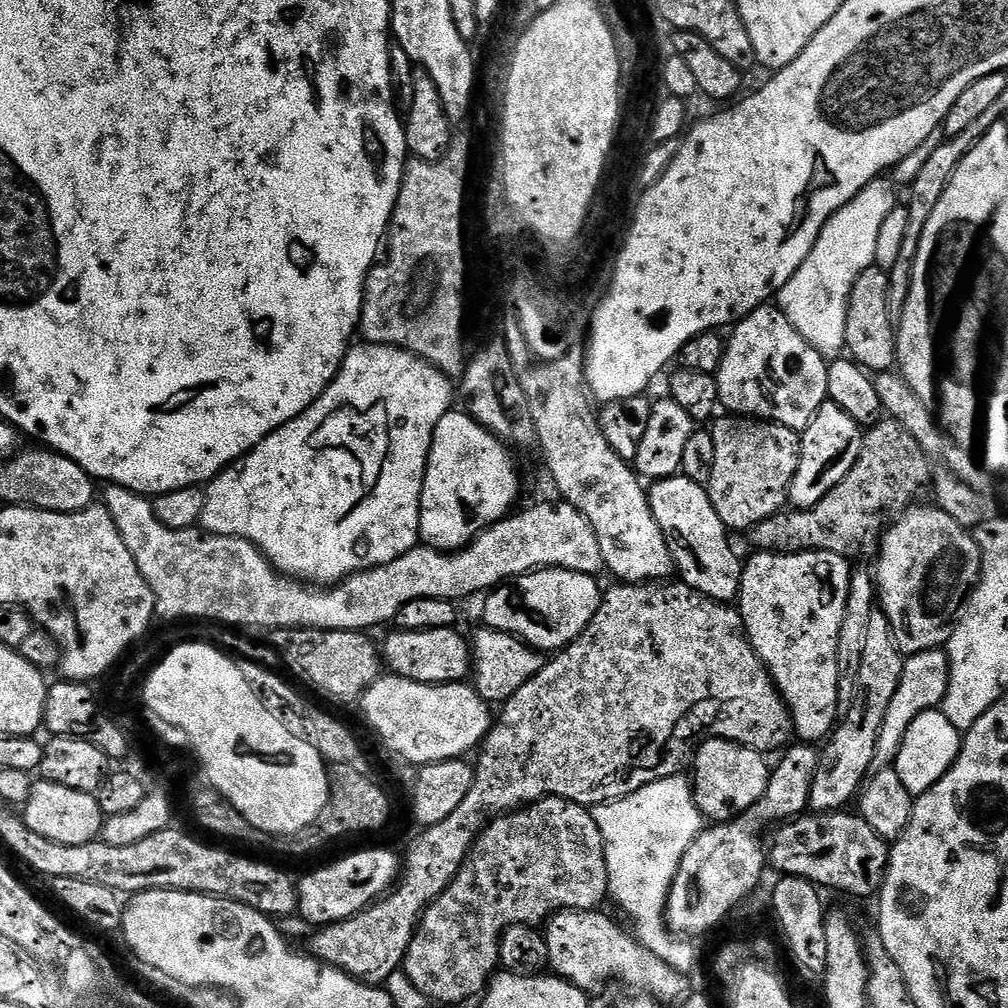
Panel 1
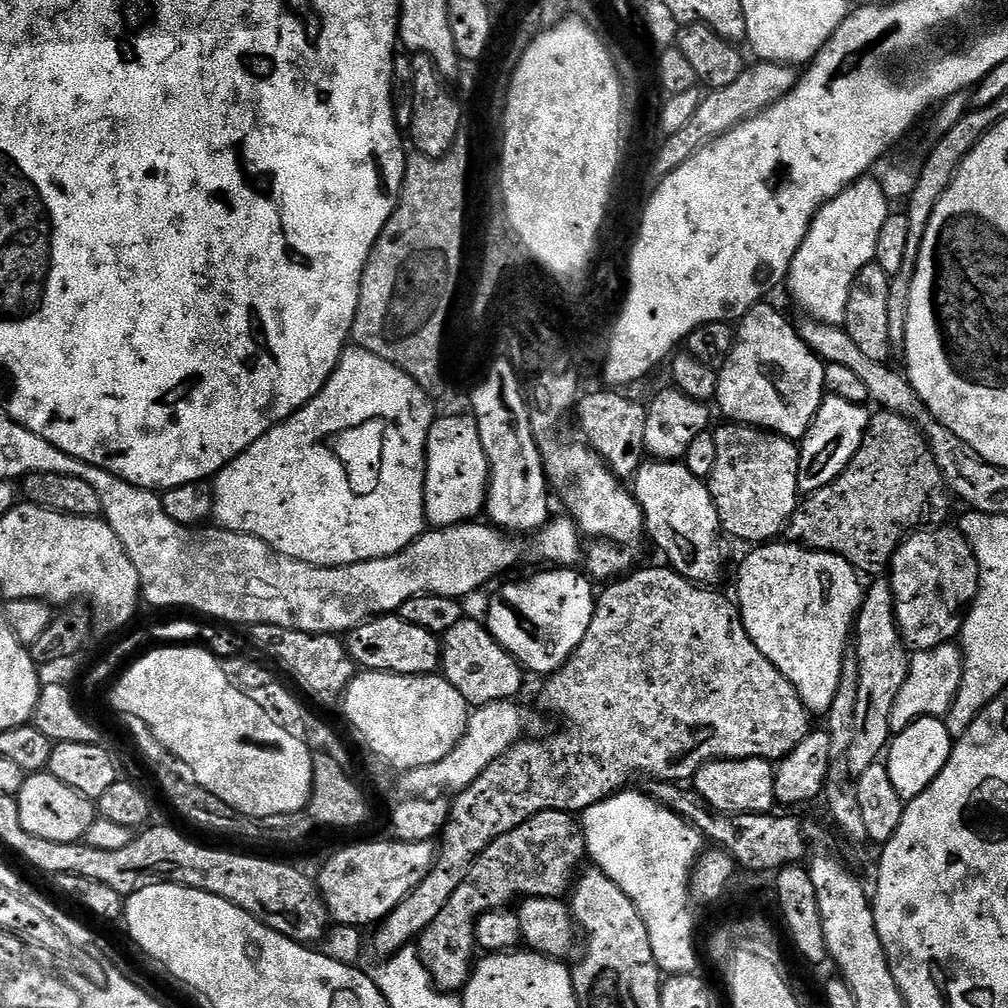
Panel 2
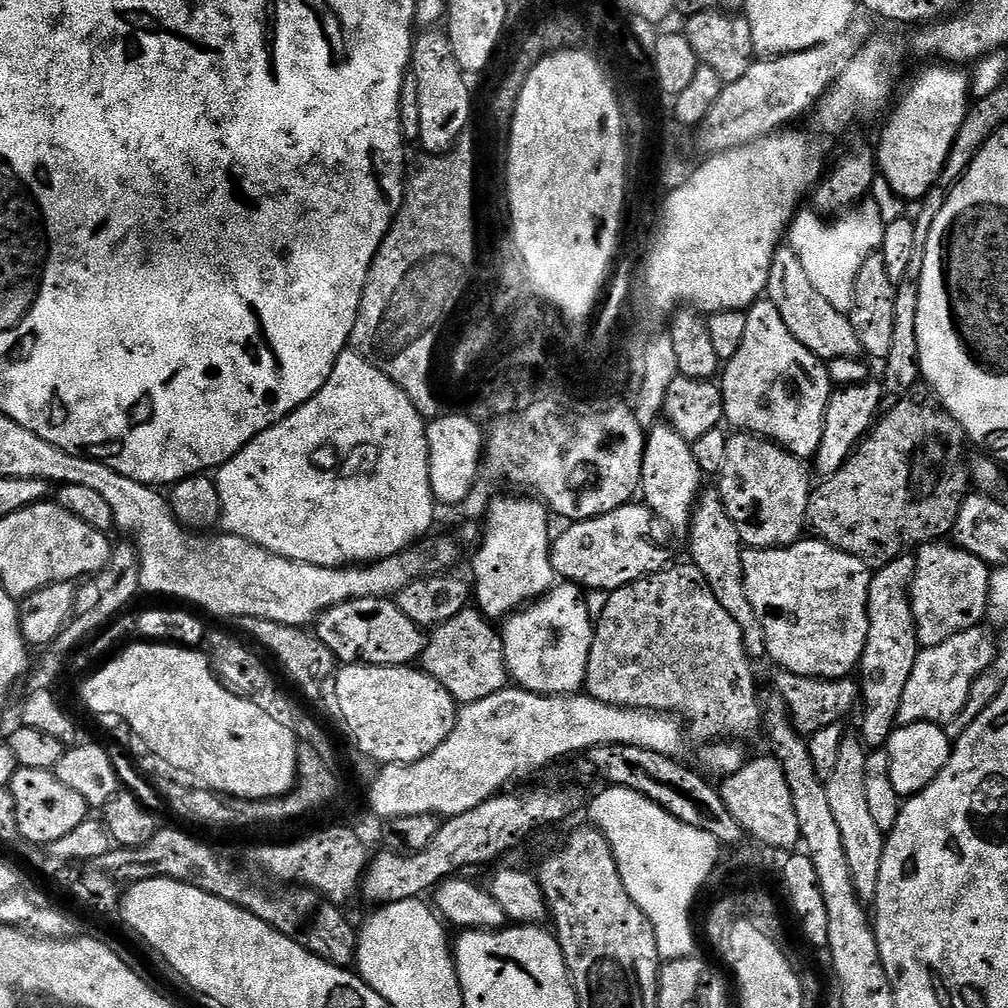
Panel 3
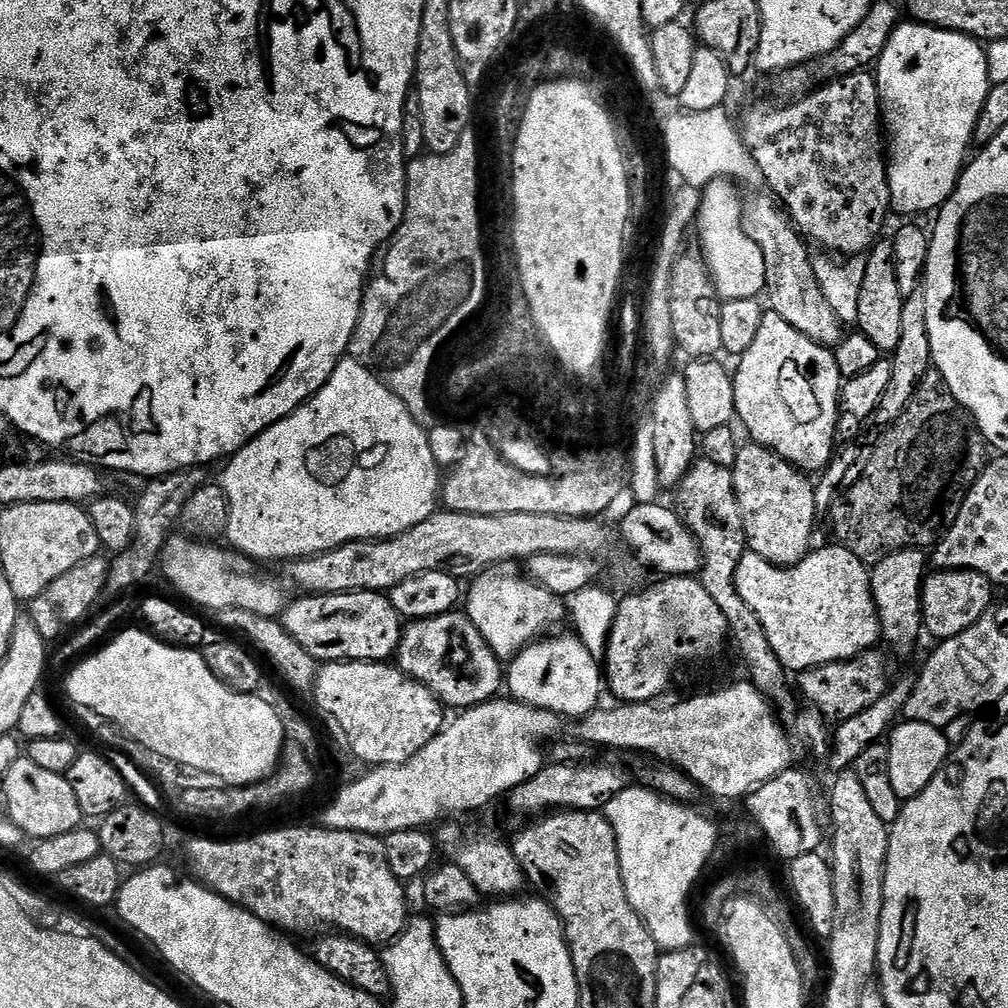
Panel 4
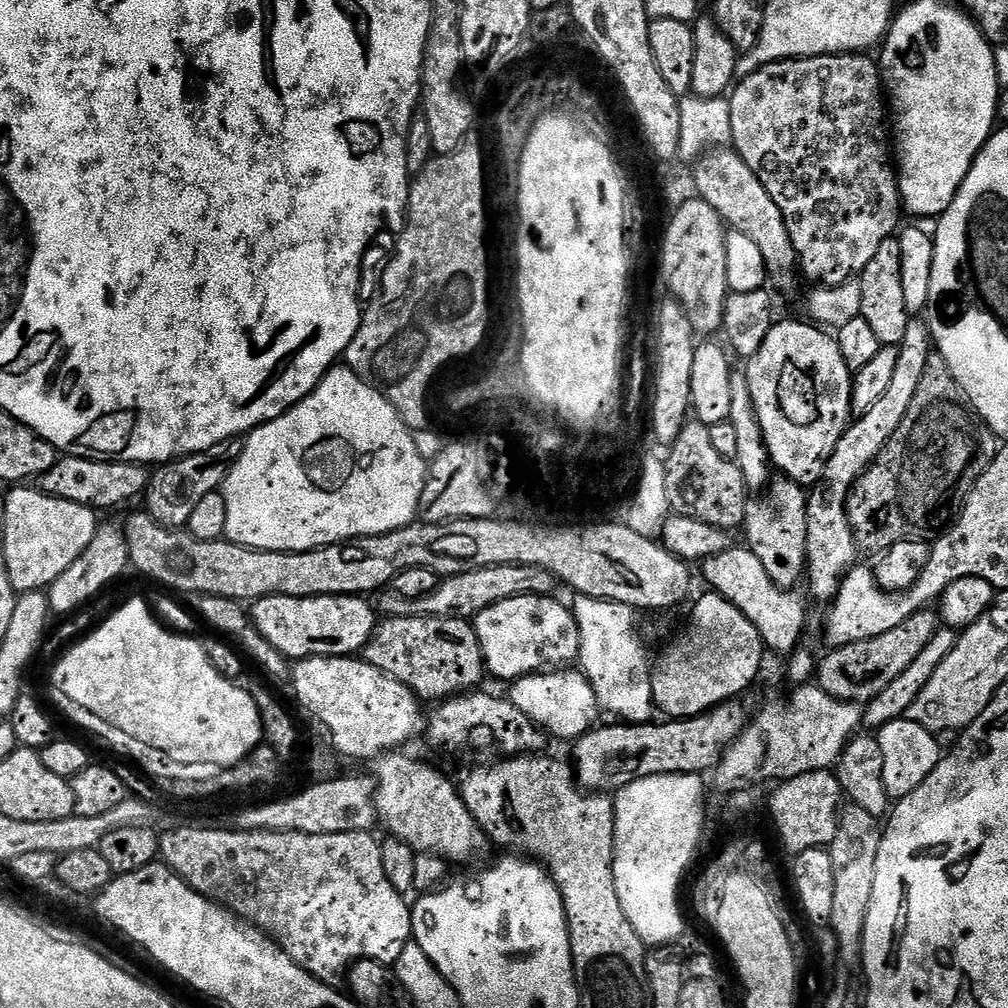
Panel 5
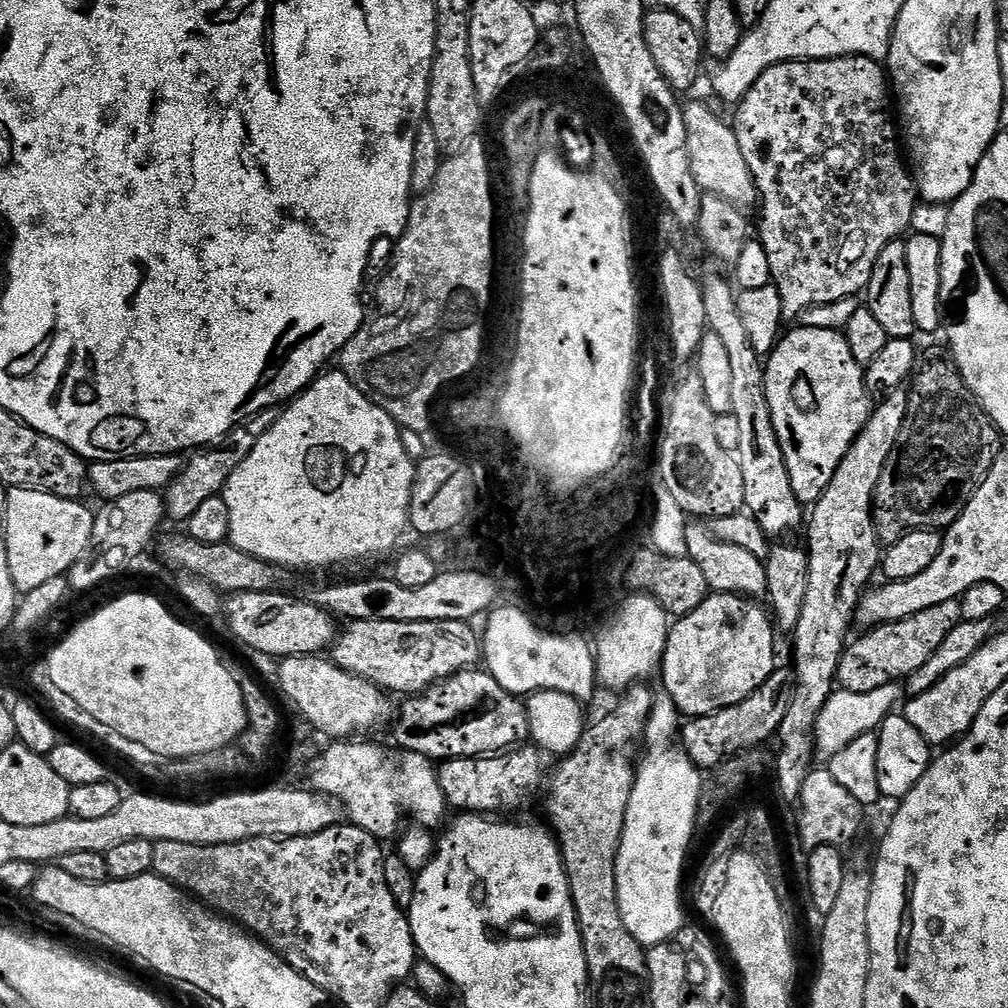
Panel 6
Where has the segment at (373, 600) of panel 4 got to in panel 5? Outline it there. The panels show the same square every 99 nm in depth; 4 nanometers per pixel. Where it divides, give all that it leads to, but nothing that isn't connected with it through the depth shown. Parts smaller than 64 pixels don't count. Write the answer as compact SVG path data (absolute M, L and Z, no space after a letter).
M267 596L251 605L252 625L289 661L299 662L315 656L351 656L363 653L376 635L378 612L359 596Z

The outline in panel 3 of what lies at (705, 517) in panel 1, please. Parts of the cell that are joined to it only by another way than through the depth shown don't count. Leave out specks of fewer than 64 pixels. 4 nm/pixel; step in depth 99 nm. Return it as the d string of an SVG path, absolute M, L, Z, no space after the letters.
M657 422L647 429L644 441L644 457L642 458L642 478L640 492L643 503L673 534L687 533L692 523L692 509L702 491L702 473L698 462L694 462L694 450L691 443L678 430L674 430L666 422Z

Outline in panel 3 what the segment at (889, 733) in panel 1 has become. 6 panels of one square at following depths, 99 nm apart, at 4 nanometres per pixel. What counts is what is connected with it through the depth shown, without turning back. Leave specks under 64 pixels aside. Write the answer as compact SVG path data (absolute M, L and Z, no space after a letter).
M977 626L938 646L921 648L916 653L914 670L910 670L910 679L906 681L906 690L902 690L902 702L896 715L897 725L901 724L948 724L966 706L974 682L992 664L994 655L994 636Z

